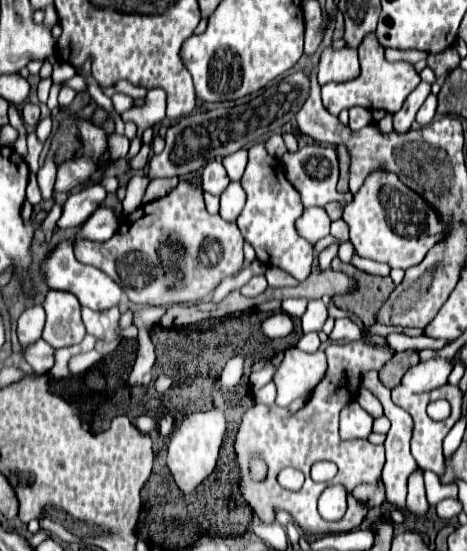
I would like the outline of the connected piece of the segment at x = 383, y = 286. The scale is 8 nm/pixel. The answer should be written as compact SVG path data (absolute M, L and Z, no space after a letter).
M333 259L331 263L333 271L345 272L350 277L359 281L359 289L355 293L347 295L335 295L331 301L335 307L355 313L363 325L375 323L375 311L383 305L387 295L393 291L393 281L389 277L373 277L365 275L365 272L353 267L351 264L341 263L339 259Z

